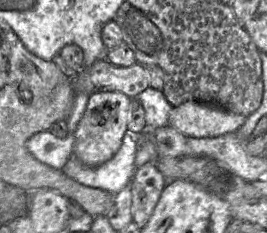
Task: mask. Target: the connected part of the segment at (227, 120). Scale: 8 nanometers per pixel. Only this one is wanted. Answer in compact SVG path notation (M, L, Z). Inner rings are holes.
M189 101L172 108L168 124L186 136L204 138L236 132L245 119L210 104Z

